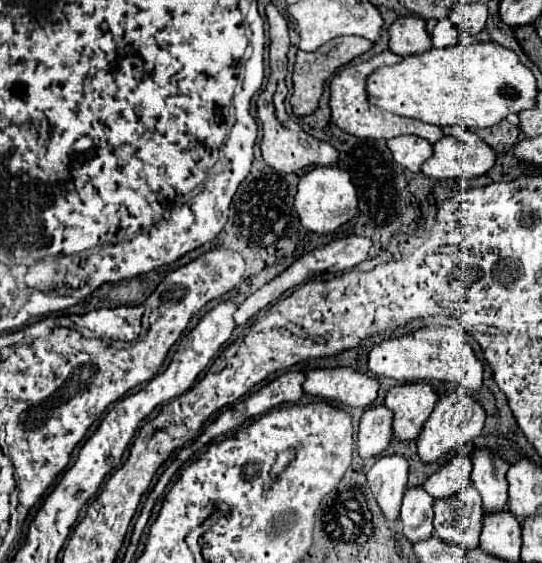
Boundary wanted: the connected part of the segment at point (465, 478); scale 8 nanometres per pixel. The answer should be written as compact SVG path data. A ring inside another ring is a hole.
M459 451L445 467L427 479L423 489L433 499L447 499L471 485L471 457L465 451Z

